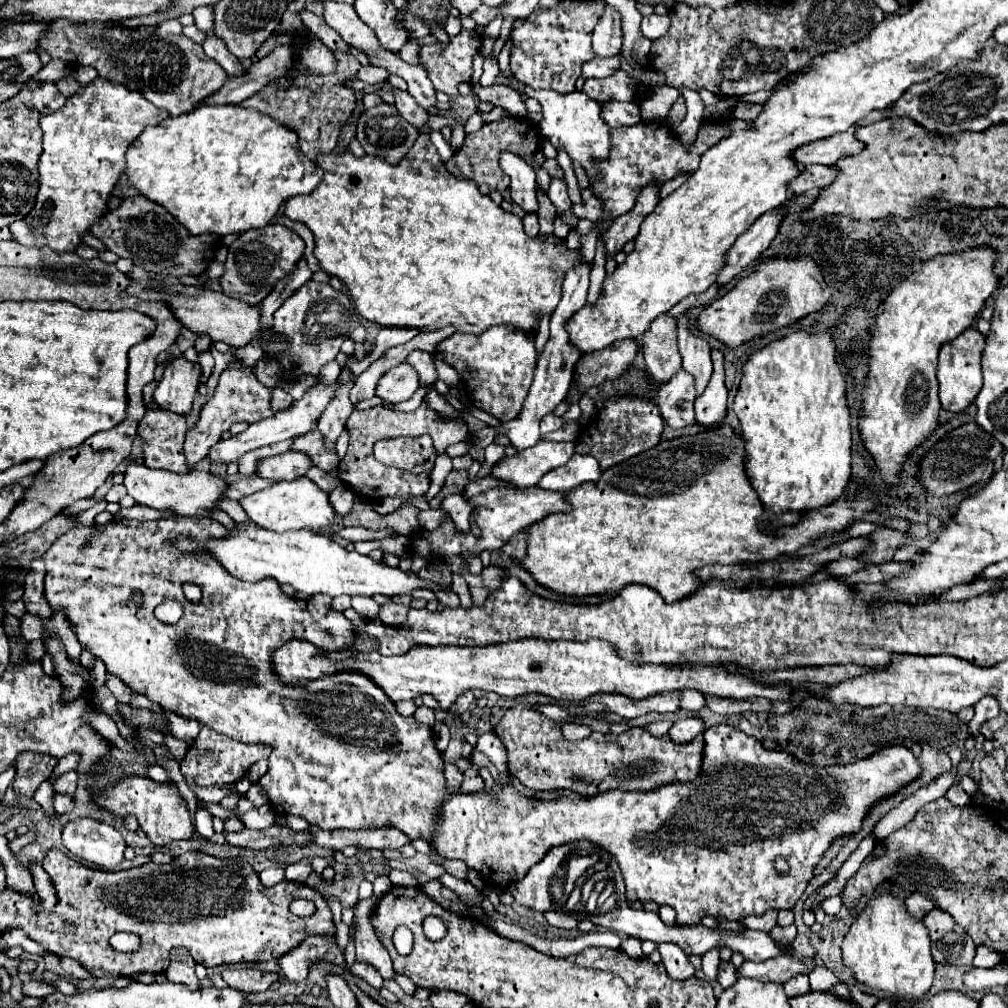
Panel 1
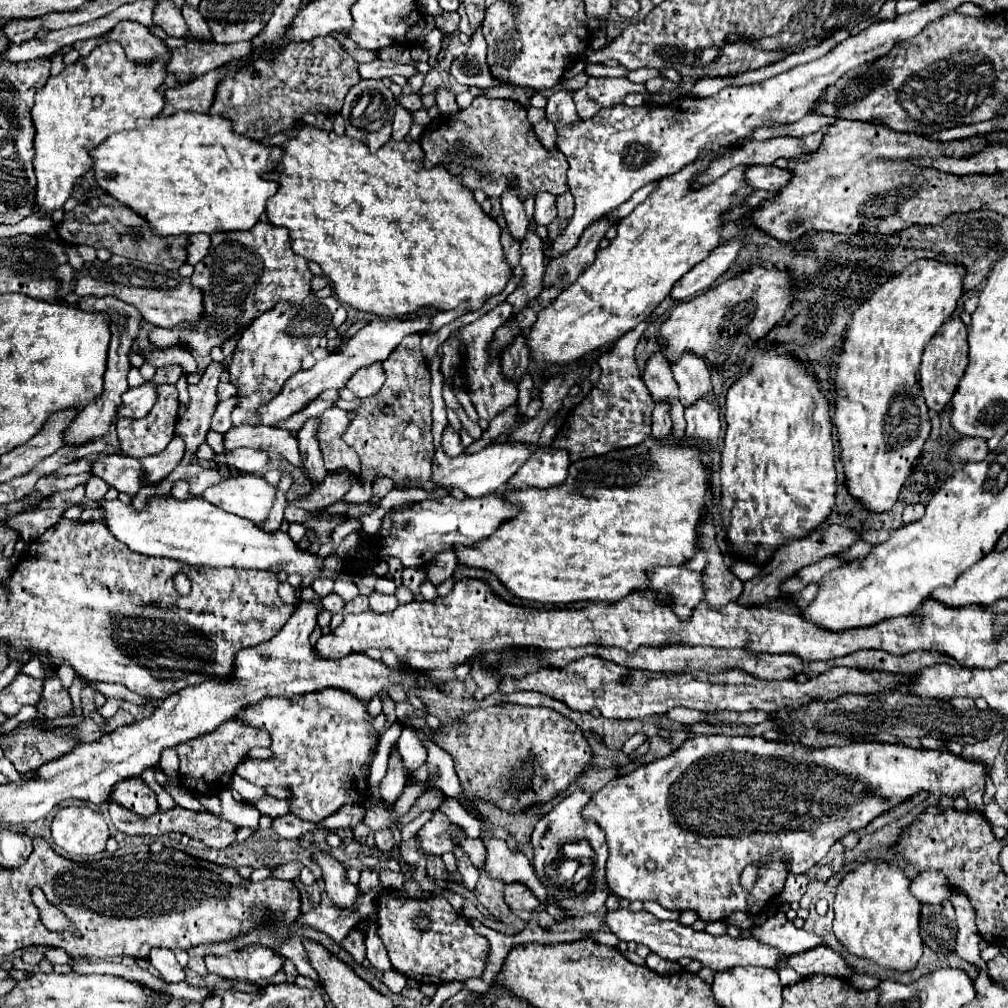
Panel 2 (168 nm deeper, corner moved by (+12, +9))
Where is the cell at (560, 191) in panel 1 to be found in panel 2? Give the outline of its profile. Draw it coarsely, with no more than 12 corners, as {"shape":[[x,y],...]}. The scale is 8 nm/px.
{"shape":[[539,193],[535,201],[537,225],[557,217],[555,197]]}

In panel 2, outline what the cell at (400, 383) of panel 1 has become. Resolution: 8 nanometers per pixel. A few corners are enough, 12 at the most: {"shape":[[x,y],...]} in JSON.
{"shape":[[381,363],[359,369],[347,381],[357,397],[373,397],[385,383]]}

